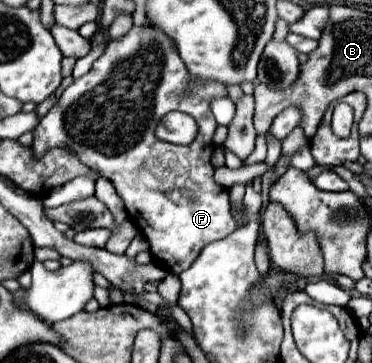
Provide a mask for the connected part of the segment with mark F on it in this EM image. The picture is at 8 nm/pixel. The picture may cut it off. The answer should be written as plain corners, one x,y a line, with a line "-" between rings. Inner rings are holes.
146,23
136,29
134,25
124,37
108,41
104,53
94,61
92,69
80,81
74,81
60,95
58,103
40,121
38,129
34,129
32,149
36,157
42,157
42,153
48,151
50,147
70,147
84,165
110,179
126,205
130,221
142,231
142,237
150,243
152,257
158,259
158,263
162,263
164,269
178,275
196,261
198,253
202,253
202,249
208,243
220,241
240,227
230,211
228,189
220,187
214,181
212,177
214,167
210,163
214,151
212,137
218,127
210,111
210,101
214,97
227,95
225,85
214,81
200,83
186,73
186,67
182,65
174,41
160,27
-
187,88
194,88
194,90
187,94
-
170,111
182,111
194,117
198,123
198,135
190,145
172,145
160,141
160,149
164,153
162,155
158,153
158,149
154,149
154,143
158,143
154,141
156,137
154,131
158,121

